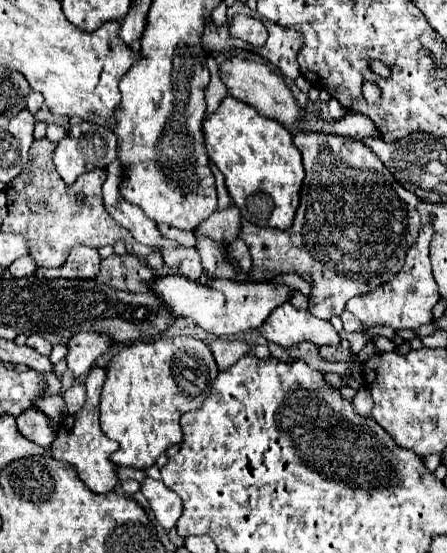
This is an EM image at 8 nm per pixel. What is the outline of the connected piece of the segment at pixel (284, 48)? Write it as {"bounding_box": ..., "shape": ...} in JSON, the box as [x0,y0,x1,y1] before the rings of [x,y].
{"bounding_box":[255,20,301,80],"shape":[[[263,20],[263,22],[269,30],[269,38],[267,38],[265,46],[255,48],[255,52],[265,56],[287,78],[295,80],[301,74],[299,64],[297,64],[297,52],[301,48],[301,34],[295,30],[283,28],[271,20]]]}

